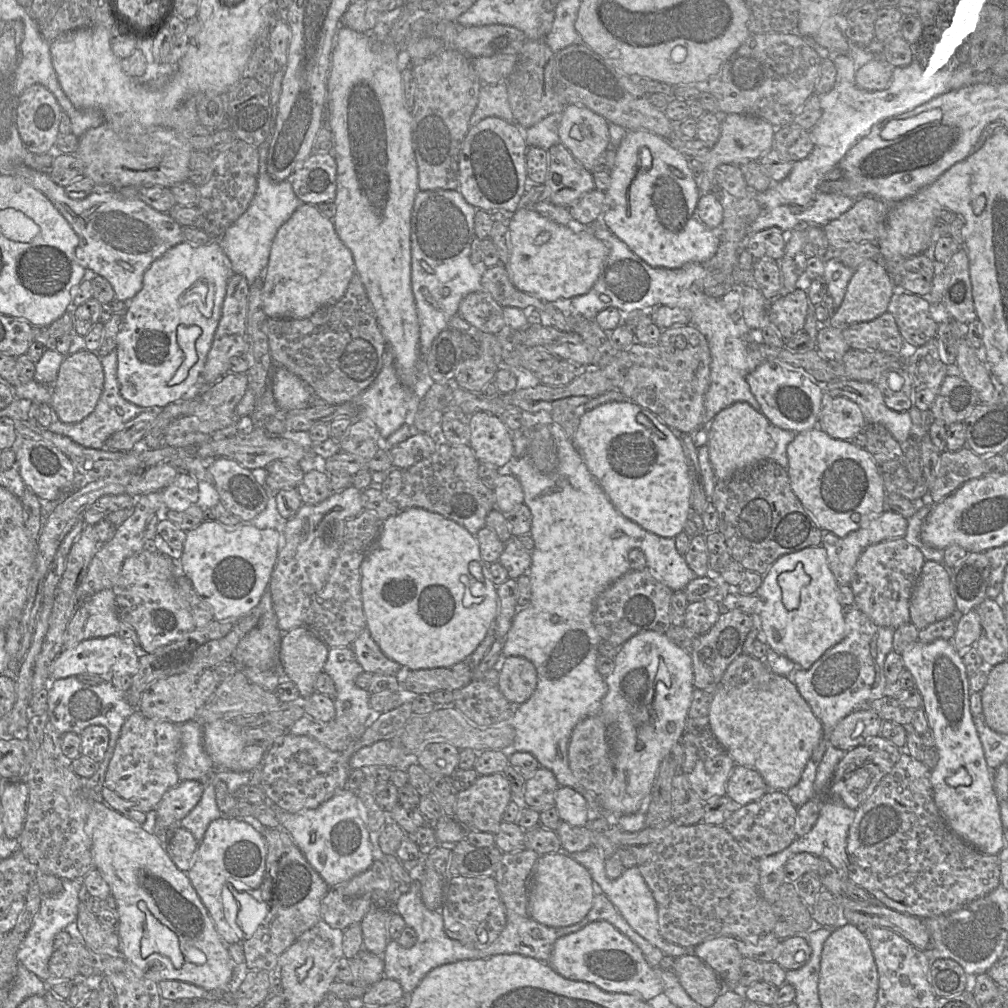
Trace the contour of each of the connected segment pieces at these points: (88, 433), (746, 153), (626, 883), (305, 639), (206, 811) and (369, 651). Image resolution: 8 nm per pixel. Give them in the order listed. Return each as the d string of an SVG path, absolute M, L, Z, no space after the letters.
M112 351L108 355L100 356L102 368L104 371L104 388L101 397L94 411L81 422L67 424L62 421L54 420L48 429L56 434L69 437L74 442L94 449L105 448L106 440L117 432L125 423L143 412L146 408L139 407L127 401L120 392L120 386L117 378L117 352Z
M728 114L723 115L721 121L721 135L718 142L710 149L709 153L700 158L704 172L699 182L701 193L709 193L715 183L715 169L721 164L741 165L748 161L760 160L766 152L773 148L776 128L761 118Z
M590 846L583 851L570 853L570 856L589 871L597 890L609 898L626 922L641 937L660 949L664 955L678 958L689 953L694 954L694 947L682 947L666 941L661 936L656 901L637 866L625 869L621 876L611 880L605 871L606 858L598 848Z
M304 625L283 633L279 649L282 673L296 685L302 699L315 691L315 680L324 669L328 651L329 647Z
M204 783L203 795L198 804L180 821L180 825L189 830L200 843L209 824L221 817L221 810L216 802L215 787Z
M367 628L357 636L351 647L357 661L366 672L397 675L401 670L402 666L399 663L381 651Z

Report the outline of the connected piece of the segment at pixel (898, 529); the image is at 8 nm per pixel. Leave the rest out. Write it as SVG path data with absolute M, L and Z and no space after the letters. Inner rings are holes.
M885 509L881 514L871 517L863 526L850 532L845 537L841 538L830 531L822 530L822 546L826 550L828 565L837 583L840 586L850 584L856 562L866 547L881 541L904 538L907 531L907 520L908 518Z

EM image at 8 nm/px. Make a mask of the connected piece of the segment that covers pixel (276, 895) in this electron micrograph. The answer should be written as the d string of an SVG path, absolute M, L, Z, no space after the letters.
M264 828L263 837L267 857L263 881L258 890L268 904L268 914L252 937L245 938L242 943L247 968L270 972L277 968L279 956L321 919L321 903L330 886L310 865L286 831Z

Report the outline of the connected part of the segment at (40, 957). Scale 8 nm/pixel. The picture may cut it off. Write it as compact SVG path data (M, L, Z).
M61 879L63 889L60 893L52 896L41 896L39 909L33 917L30 929L28 930L19 950L18 961L30 972L37 975L46 985L51 985L48 963L54 951L54 938L57 933L71 929L78 912L79 891L82 881L79 879Z

